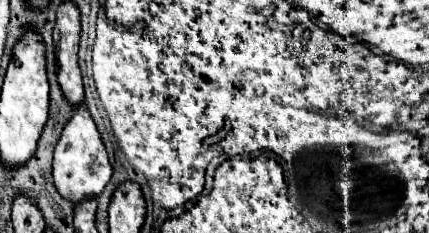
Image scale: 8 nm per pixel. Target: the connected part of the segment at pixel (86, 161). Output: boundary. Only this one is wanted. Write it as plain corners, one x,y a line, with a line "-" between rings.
78,104
74,108
72,118
66,122
54,150
54,184
66,200
80,202
88,196
98,196
104,190
104,186
110,182
110,176
112,176
112,166
108,160
108,152
102,144
100,132
86,106

